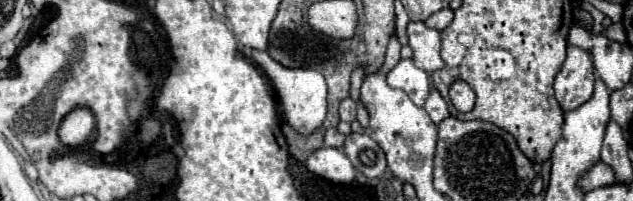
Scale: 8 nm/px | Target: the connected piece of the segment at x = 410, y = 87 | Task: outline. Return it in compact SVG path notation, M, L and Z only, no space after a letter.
M402 59L386 77L386 83L394 89L402 89L418 107L424 105L430 93L428 75L418 69L410 59Z

